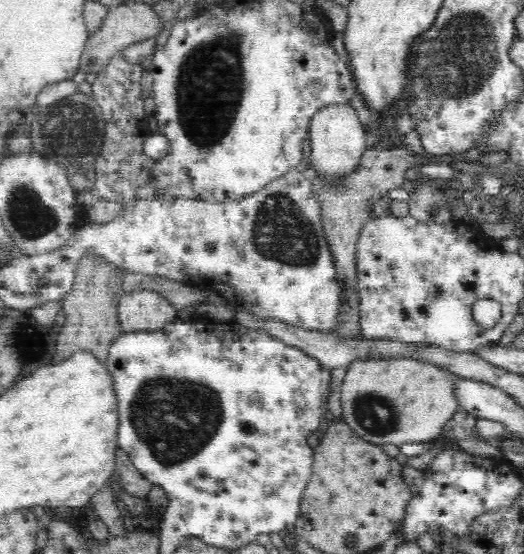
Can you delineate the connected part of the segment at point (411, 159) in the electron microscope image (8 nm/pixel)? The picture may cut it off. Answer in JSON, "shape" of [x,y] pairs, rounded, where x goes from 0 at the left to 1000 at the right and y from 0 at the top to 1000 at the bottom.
{"shape":[[[761,264],[750,269],[710,267],[695,273],[677,303],[643,323],[630,323],[615,312],[590,312],[586,287],[576,298],[576,305],[594,323],[599,350],[613,368],[613,403],[651,518],[653,570],[645,592],[634,599],[641,606],[660,610],[660,606],[689,603],[683,496],[677,495],[677,449],[685,419],[698,399],[714,394],[714,368],[727,357],[735,357],[740,343],[763,339],[775,321],[775,307],[794,296],[817,296],[817,289],[794,282],[794,276],[786,276],[771,264]]]}

